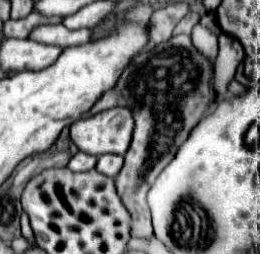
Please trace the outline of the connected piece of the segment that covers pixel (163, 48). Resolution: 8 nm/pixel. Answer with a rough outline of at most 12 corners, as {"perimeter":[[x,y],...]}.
{"perimeter":[[175,35],[133,57],[87,113],[129,107],[131,237],[145,195],[215,101],[215,61]]}

